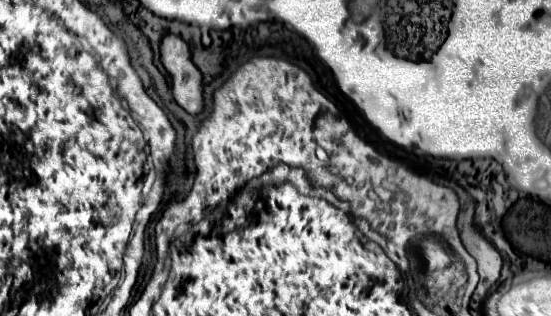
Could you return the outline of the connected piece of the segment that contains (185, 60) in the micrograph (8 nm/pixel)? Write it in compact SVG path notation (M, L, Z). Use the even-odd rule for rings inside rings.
M165 34L161 38L161 64L171 74L173 98L189 114L199 114L203 108L201 72L191 62L189 46L183 38L175 34Z

